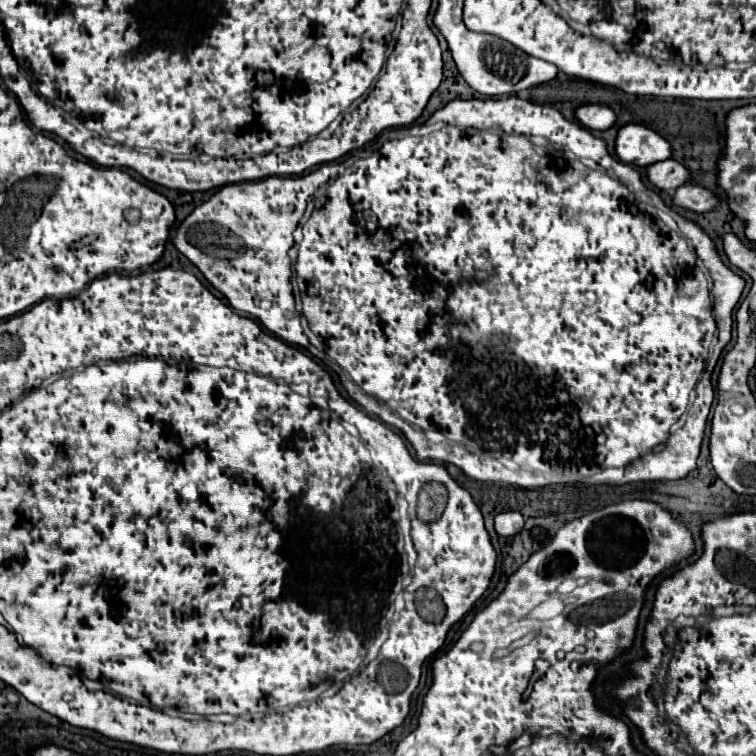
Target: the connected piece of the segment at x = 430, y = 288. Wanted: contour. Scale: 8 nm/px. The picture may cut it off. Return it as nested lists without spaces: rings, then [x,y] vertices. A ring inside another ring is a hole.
[[[517,96],[499,100],[455,99],[437,110],[425,123],[414,124],[399,131],[398,128],[384,130],[363,148],[353,150],[348,157],[343,172],[339,172],[337,164],[325,164],[315,172],[311,170],[309,174],[293,178],[265,178],[261,182],[223,186],[207,202],[197,206],[177,226],[177,230],[171,232],[171,242],[201,270],[207,282],[215,290],[219,290],[237,312],[257,318],[283,342],[311,350],[311,344],[303,334],[303,326],[299,322],[299,312],[295,310],[293,290],[289,286],[291,258],[287,252],[293,246],[291,234],[299,226],[307,200],[313,198],[315,190],[323,182],[333,178],[325,194],[315,200],[315,210],[303,224],[303,240],[297,246],[295,262],[303,316],[309,330],[325,346],[325,352],[317,350],[313,356],[319,358],[333,372],[341,374],[341,384],[347,390],[349,398],[363,406],[369,414],[373,414],[373,410],[389,410],[389,414],[393,414],[391,426],[403,432],[403,436],[415,448],[419,460],[455,464],[469,478],[483,482],[505,482],[521,488],[580,483],[583,470],[584,475],[590,477],[588,479],[592,485],[678,480],[685,478],[697,466],[709,408],[714,400],[711,372],[723,348],[731,342],[733,310],[745,288],[745,280],[721,262],[711,236],[701,226],[683,218],[666,205],[659,198],[659,194],[655,194],[643,183],[638,171],[629,164],[615,160],[607,152],[607,144],[601,138],[595,138],[583,126],[565,120],[559,110],[545,104],[533,104]],[[587,160],[595,164],[587,166]],[[697,258],[703,260],[705,268],[713,278],[713,302],[705,274],[697,266]],[[715,330],[718,330],[718,340],[709,358],[709,346]],[[693,388],[697,392],[693,403],[695,406],[688,410],[685,426],[671,433],[669,437],[671,426],[685,414],[689,406],[689,394]],[[659,444],[663,444],[663,450],[654,451],[653,448]]]

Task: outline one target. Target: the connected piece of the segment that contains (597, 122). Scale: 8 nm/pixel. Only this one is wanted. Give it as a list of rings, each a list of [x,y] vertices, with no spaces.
[[[585,104],[577,108],[575,114],[579,122],[589,130],[609,130],[617,122],[615,112],[605,104]]]

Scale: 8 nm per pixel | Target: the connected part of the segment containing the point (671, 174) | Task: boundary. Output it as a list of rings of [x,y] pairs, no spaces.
[[[665,160],[649,166],[647,176],[649,176],[649,182],[655,184],[659,190],[677,190],[679,186],[691,180],[689,170],[685,170],[685,166],[681,166],[675,160]]]

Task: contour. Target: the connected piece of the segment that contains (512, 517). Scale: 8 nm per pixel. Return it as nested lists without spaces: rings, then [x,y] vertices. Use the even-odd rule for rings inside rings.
[[[501,512],[495,516],[495,532],[499,536],[515,536],[521,532],[525,520],[519,512]]]

